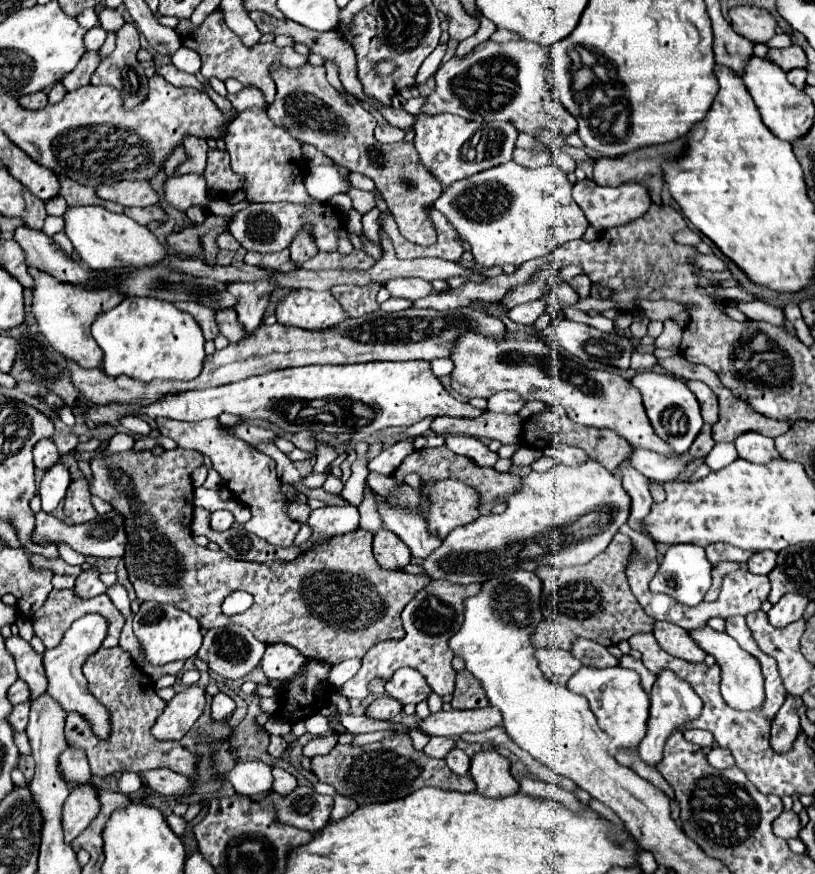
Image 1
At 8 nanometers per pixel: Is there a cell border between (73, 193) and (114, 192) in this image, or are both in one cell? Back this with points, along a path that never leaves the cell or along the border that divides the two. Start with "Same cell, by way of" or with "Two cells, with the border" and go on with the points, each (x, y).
Two cells, with the border (96, 189), (96, 195), (99, 198), (123, 205), (125, 207)

